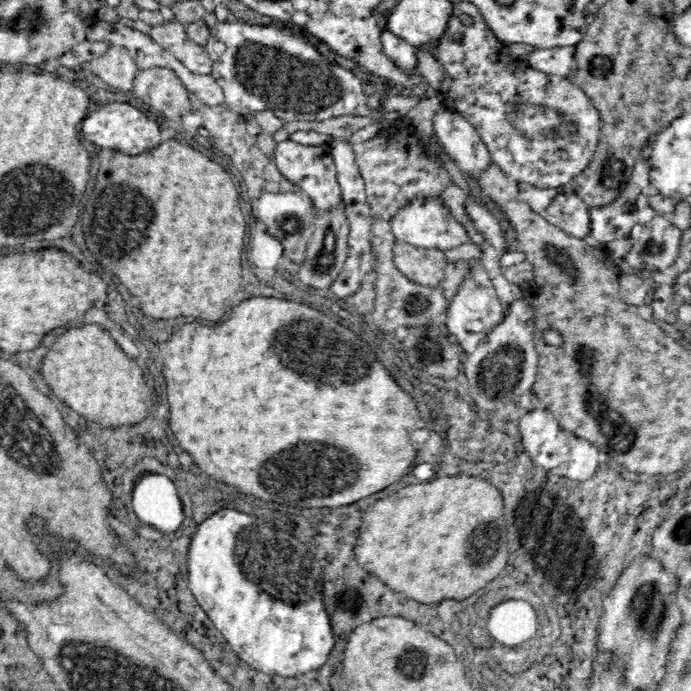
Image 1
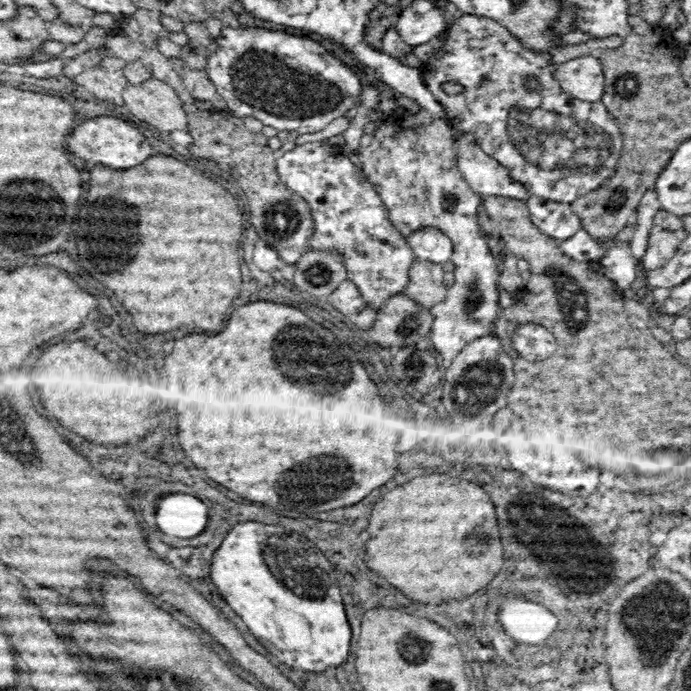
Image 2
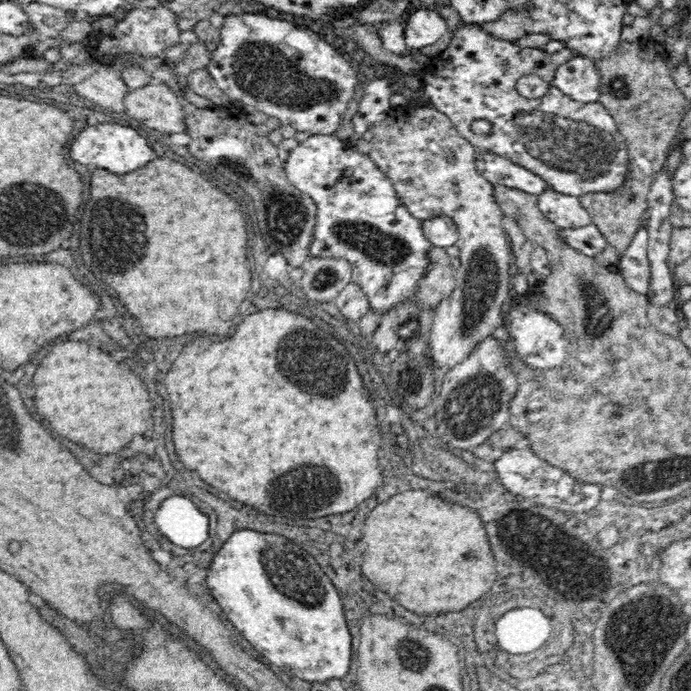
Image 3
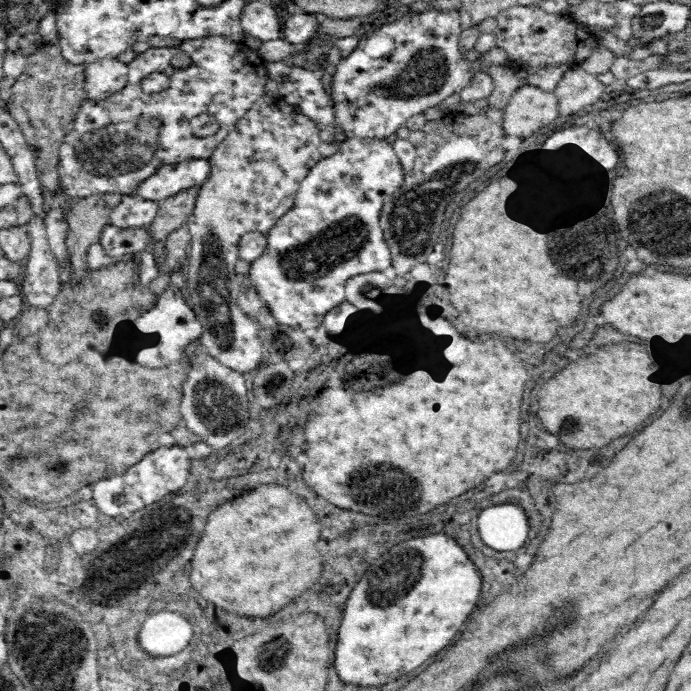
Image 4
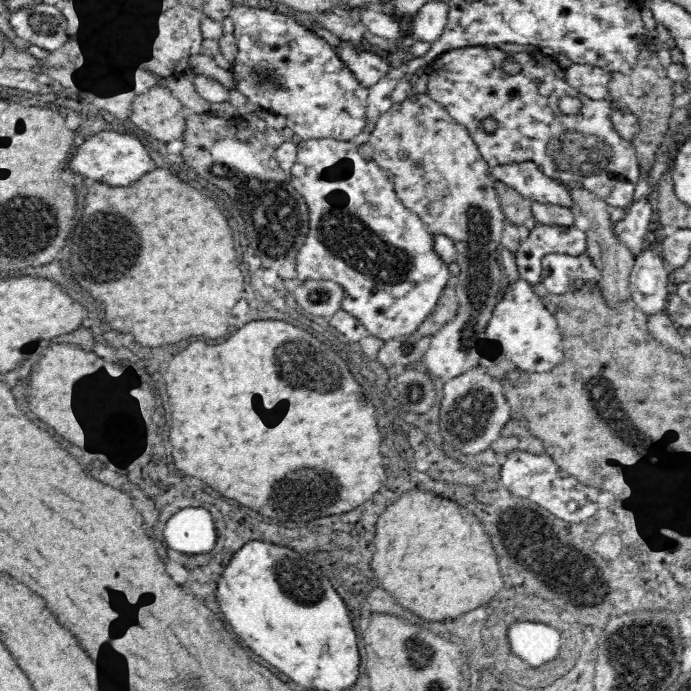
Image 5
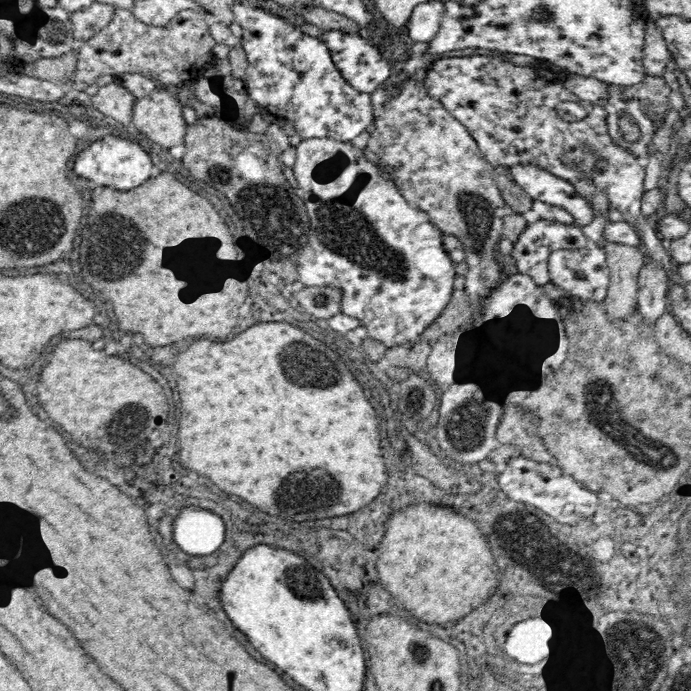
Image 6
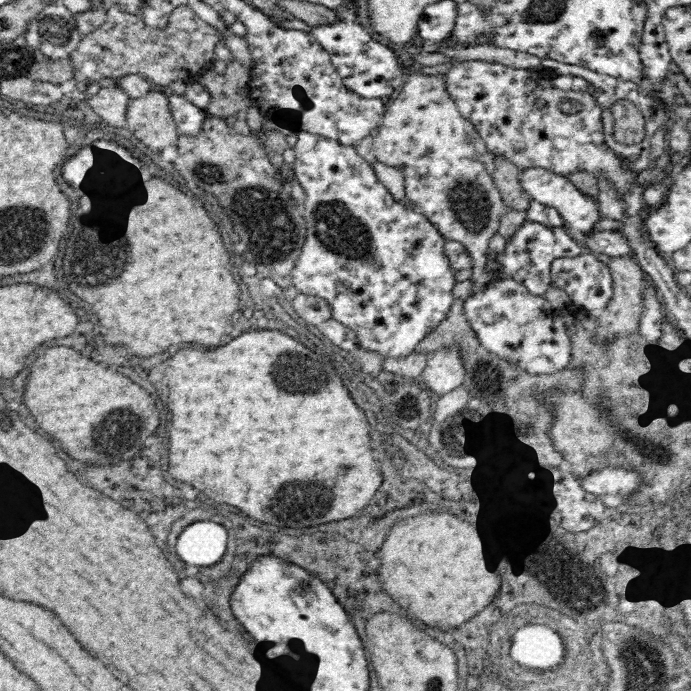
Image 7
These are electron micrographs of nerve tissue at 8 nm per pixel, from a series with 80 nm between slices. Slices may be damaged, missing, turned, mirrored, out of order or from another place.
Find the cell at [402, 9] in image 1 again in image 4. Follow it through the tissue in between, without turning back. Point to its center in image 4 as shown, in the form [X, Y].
[259, 19]

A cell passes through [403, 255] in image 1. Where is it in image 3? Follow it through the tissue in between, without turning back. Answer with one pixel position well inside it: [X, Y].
[440, 281]

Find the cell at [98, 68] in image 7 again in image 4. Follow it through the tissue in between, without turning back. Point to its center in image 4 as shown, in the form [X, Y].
[531, 39]

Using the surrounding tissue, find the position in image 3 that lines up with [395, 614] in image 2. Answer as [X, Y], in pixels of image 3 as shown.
[392, 621]

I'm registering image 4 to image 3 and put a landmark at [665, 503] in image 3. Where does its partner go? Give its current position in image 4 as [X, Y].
[31, 500]

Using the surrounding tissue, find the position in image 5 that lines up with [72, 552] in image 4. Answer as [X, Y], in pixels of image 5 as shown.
[618, 552]

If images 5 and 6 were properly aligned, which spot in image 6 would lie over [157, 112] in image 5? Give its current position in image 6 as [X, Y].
[161, 114]

